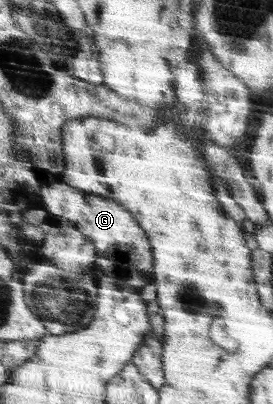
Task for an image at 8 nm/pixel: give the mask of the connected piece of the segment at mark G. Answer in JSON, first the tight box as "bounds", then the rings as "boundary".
{"bounds":[42,179,156,279],"boundary":[[[51,179],[47,183],[49,183],[47,187],[43,185],[42,201],[47,201],[53,219],[64,217],[73,222],[77,229],[86,233],[91,241],[95,241],[95,245],[99,245],[101,257],[113,251],[118,251],[127,259],[135,255],[135,261],[131,260],[133,267],[153,275],[153,279],[156,279],[154,245],[146,229],[130,209],[109,197],[103,197],[85,189],[77,189],[62,179]]]}

